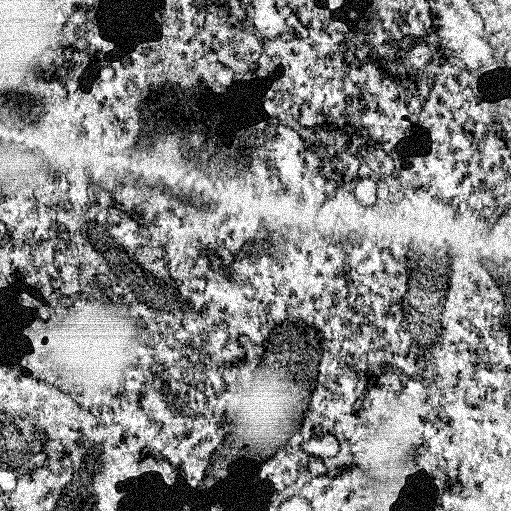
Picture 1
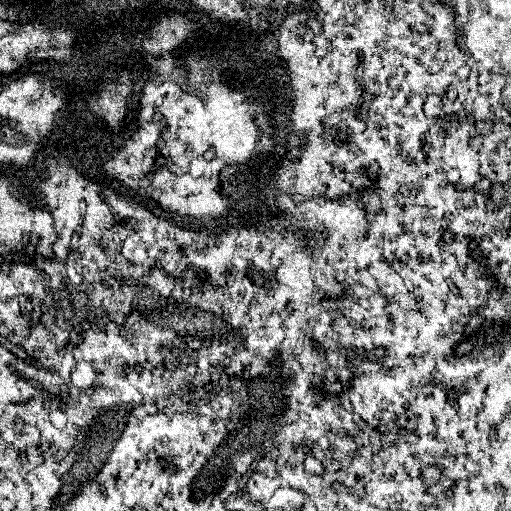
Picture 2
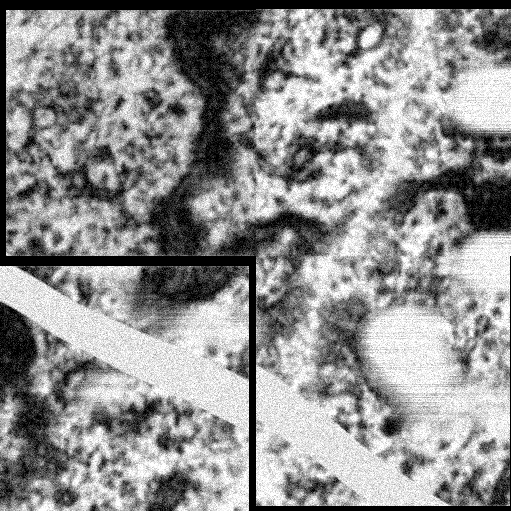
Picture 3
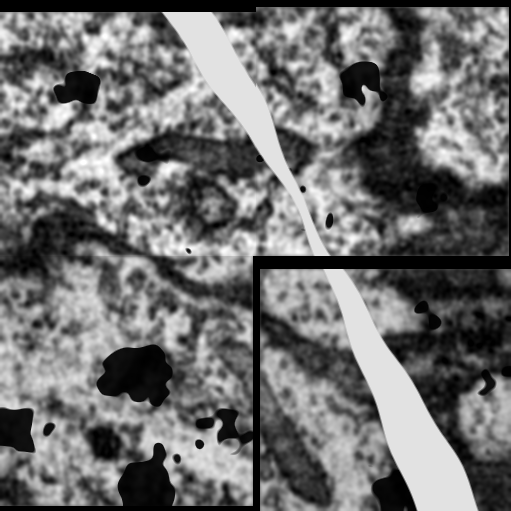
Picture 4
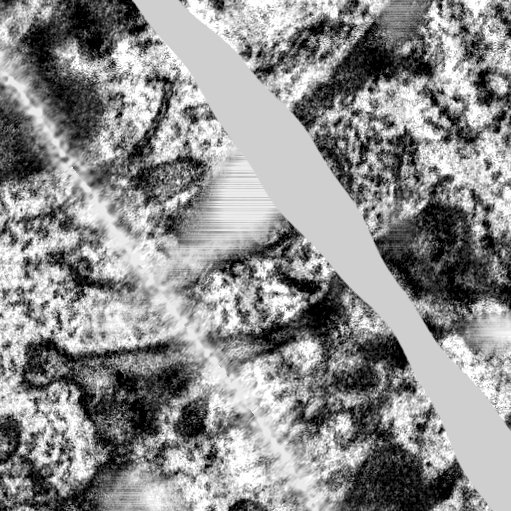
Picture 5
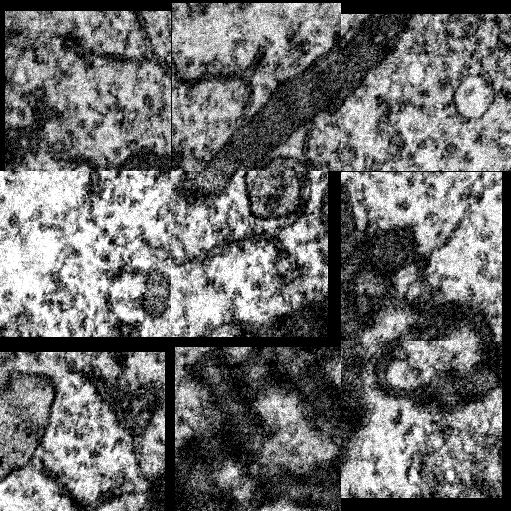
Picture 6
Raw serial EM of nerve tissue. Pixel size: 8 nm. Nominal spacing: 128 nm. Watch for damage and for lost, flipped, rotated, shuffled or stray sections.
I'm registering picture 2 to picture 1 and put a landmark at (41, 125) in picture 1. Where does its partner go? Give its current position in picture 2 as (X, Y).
(49, 122)

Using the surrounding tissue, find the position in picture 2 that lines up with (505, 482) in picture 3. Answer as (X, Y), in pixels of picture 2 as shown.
(10, 497)

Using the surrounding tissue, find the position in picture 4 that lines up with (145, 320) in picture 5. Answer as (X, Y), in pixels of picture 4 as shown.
(330, 332)

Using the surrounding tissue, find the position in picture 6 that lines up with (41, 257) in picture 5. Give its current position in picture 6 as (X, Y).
(66, 248)

